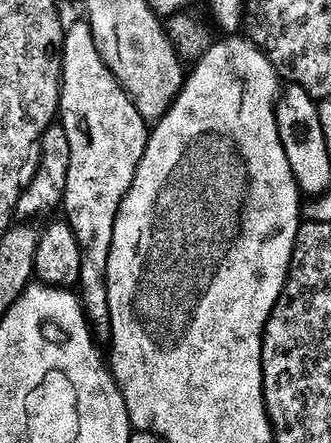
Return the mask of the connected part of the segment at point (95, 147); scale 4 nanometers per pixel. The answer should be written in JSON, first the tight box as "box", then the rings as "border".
{"box":[59,20,151,236],"border":[[[85,20],[70,25],[65,31],[59,122],[65,127],[71,144],[64,217],[79,236],[112,235],[123,200],[145,155],[151,130],[129,98],[129,93],[117,83],[117,78],[101,59],[93,30]]]}

